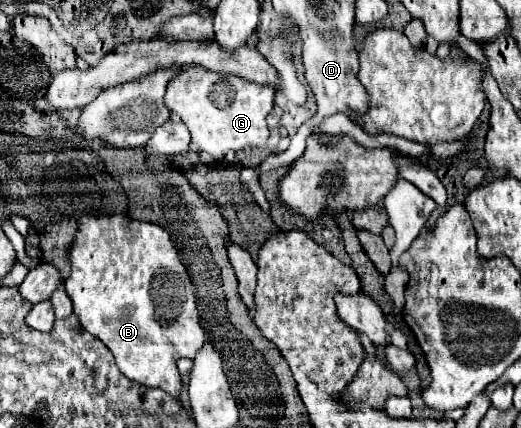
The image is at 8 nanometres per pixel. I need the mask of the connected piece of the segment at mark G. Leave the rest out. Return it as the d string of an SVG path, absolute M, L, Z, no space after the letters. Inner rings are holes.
M189 66L169 82L165 104L187 124L191 132L191 150L197 150L213 160L231 158L235 150L247 146L263 146L269 138L265 116L273 108L277 88L245 82L245 78L223 80L219 74L205 72L201 66Z

